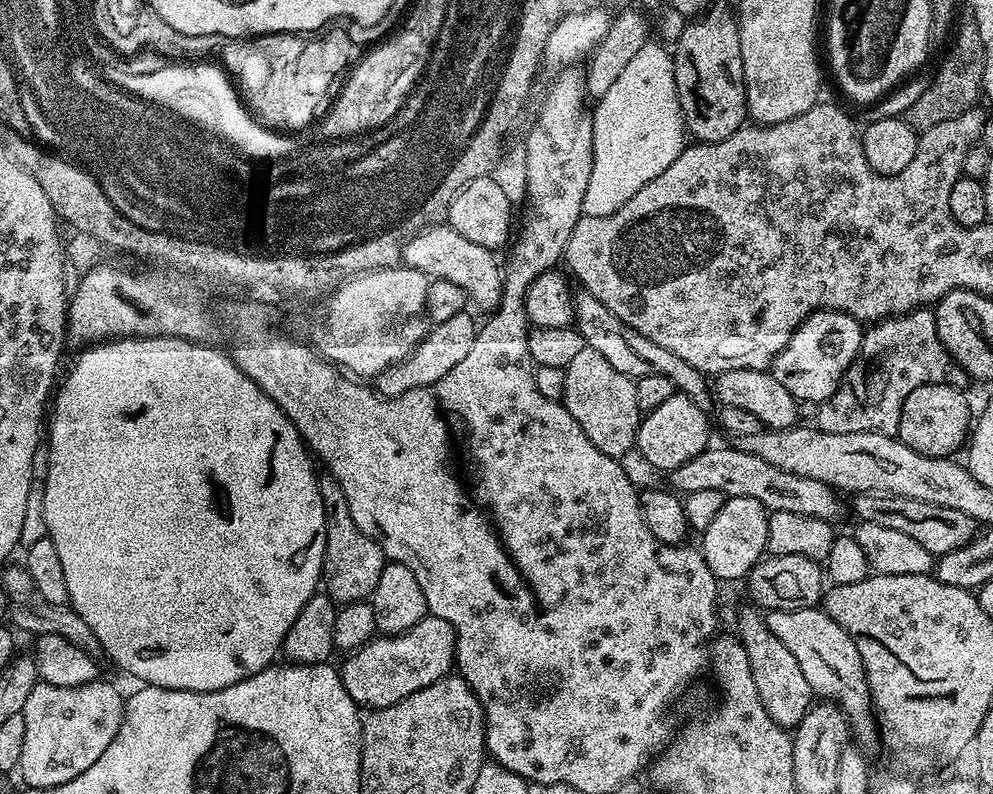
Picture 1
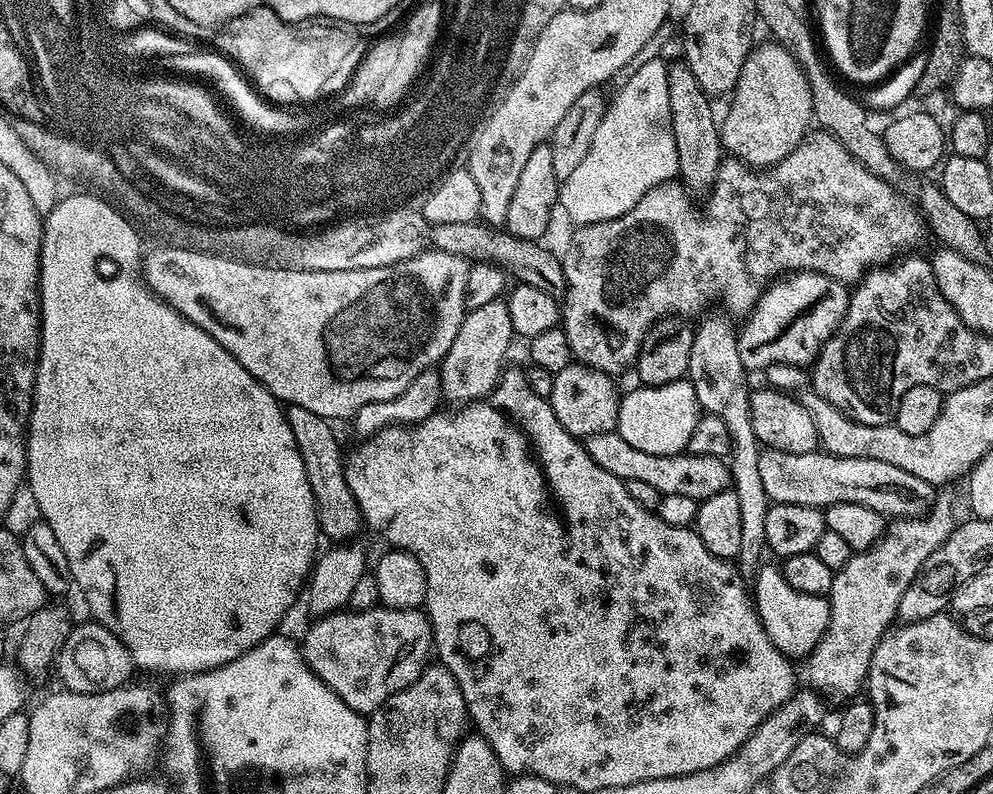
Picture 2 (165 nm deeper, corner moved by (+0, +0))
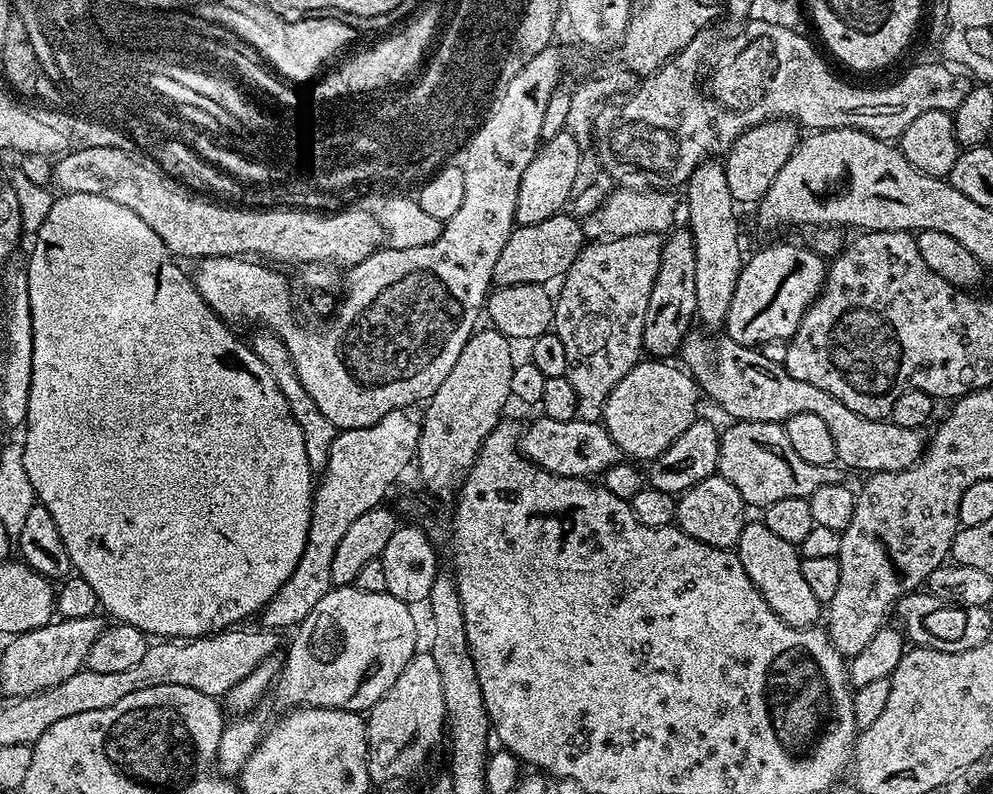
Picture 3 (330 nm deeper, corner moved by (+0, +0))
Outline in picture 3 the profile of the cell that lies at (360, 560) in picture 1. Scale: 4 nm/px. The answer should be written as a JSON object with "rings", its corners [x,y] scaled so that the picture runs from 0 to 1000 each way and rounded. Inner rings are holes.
{"rings":[[[258,416],[252,428],[254,447],[260,450],[262,456],[268,461],[272,477],[278,484],[280,491],[284,491],[287,515],[296,521],[296,531],[300,531],[300,542],[304,542],[304,557],[308,557],[308,582],[312,582],[315,596],[325,596],[332,577],[332,562],[336,557],[340,540],[334,535],[332,526],[320,516],[320,506],[312,501],[308,486],[300,481],[300,466],[296,466],[296,456],[292,451],[292,441],[274,418],[269,416]]]}

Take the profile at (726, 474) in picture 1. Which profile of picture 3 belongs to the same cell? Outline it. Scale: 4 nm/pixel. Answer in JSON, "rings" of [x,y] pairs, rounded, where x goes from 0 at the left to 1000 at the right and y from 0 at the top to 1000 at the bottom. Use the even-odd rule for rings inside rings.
{"rings":[[[544,521],[533,537],[527,540],[522,554],[522,563],[537,584],[549,589],[558,599],[583,599],[585,602],[600,602],[614,587],[625,583],[626,571],[624,564],[614,552],[612,540],[607,533],[599,529],[559,529]]]}

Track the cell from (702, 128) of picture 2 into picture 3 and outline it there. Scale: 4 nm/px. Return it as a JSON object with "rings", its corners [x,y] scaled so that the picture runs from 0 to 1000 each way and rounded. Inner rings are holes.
{"rings":[[[714,199],[695,219],[693,241],[693,278],[691,285],[700,306],[701,334],[699,361],[703,369],[701,398],[713,413],[728,414],[733,407],[735,379],[739,377],[739,360],[743,360],[743,345],[747,336],[745,322],[745,282],[741,278],[743,258],[735,244],[735,229],[731,229],[728,205]]]}

